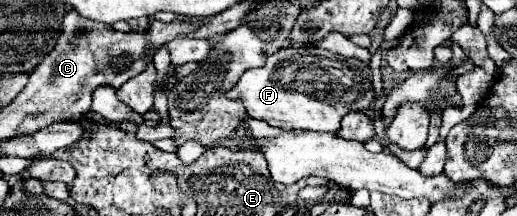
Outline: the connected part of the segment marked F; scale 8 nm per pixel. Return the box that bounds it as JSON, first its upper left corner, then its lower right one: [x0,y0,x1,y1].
[226,47,376,133]

